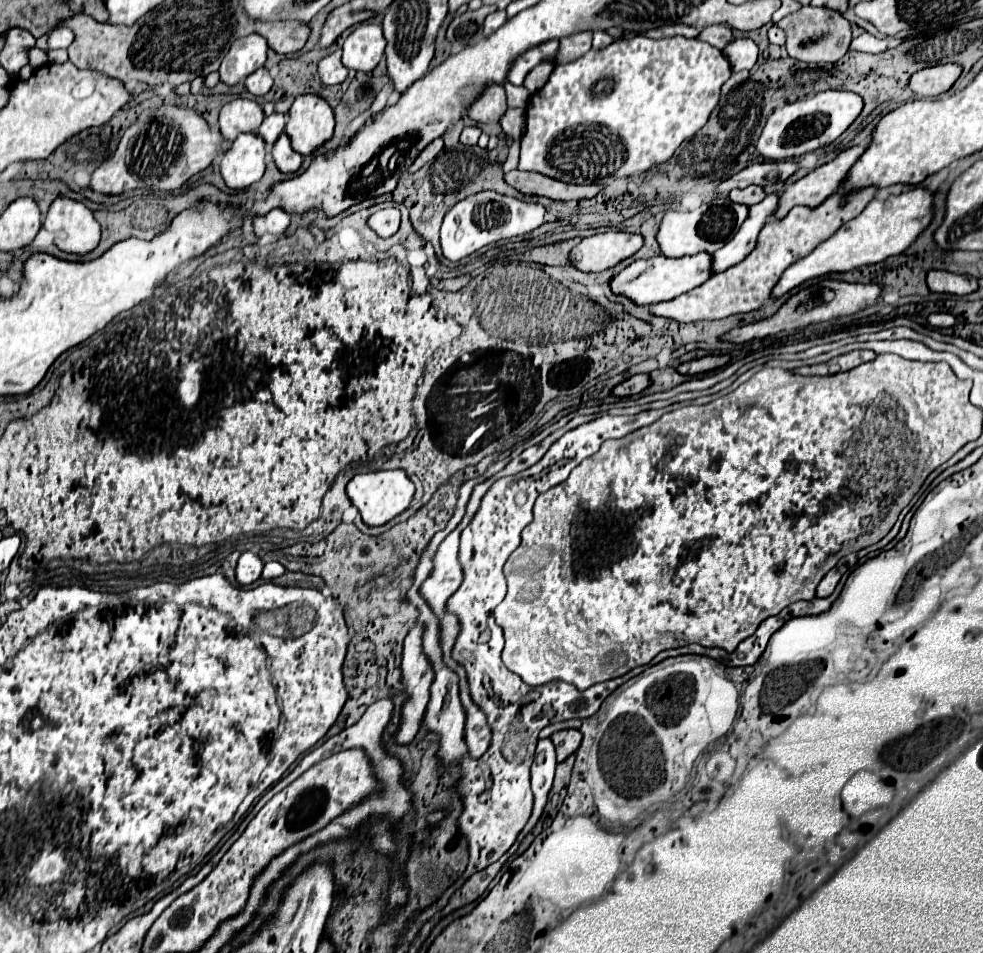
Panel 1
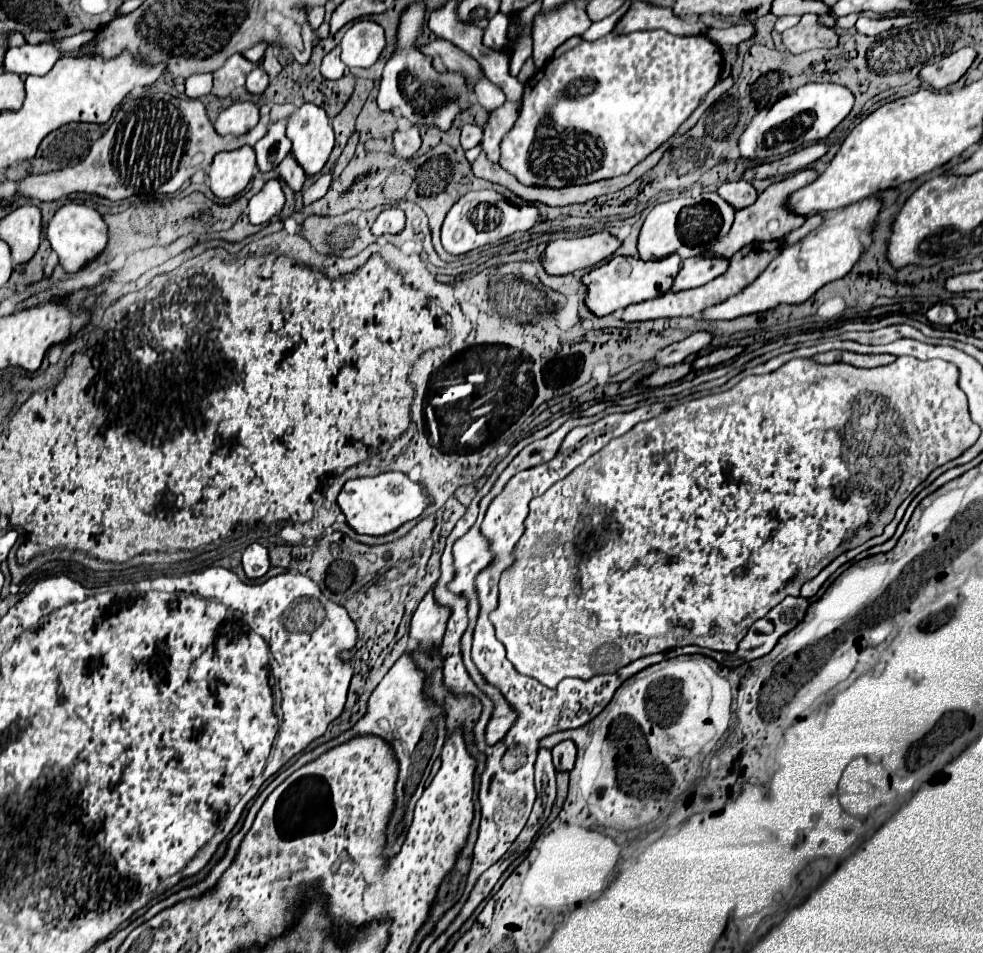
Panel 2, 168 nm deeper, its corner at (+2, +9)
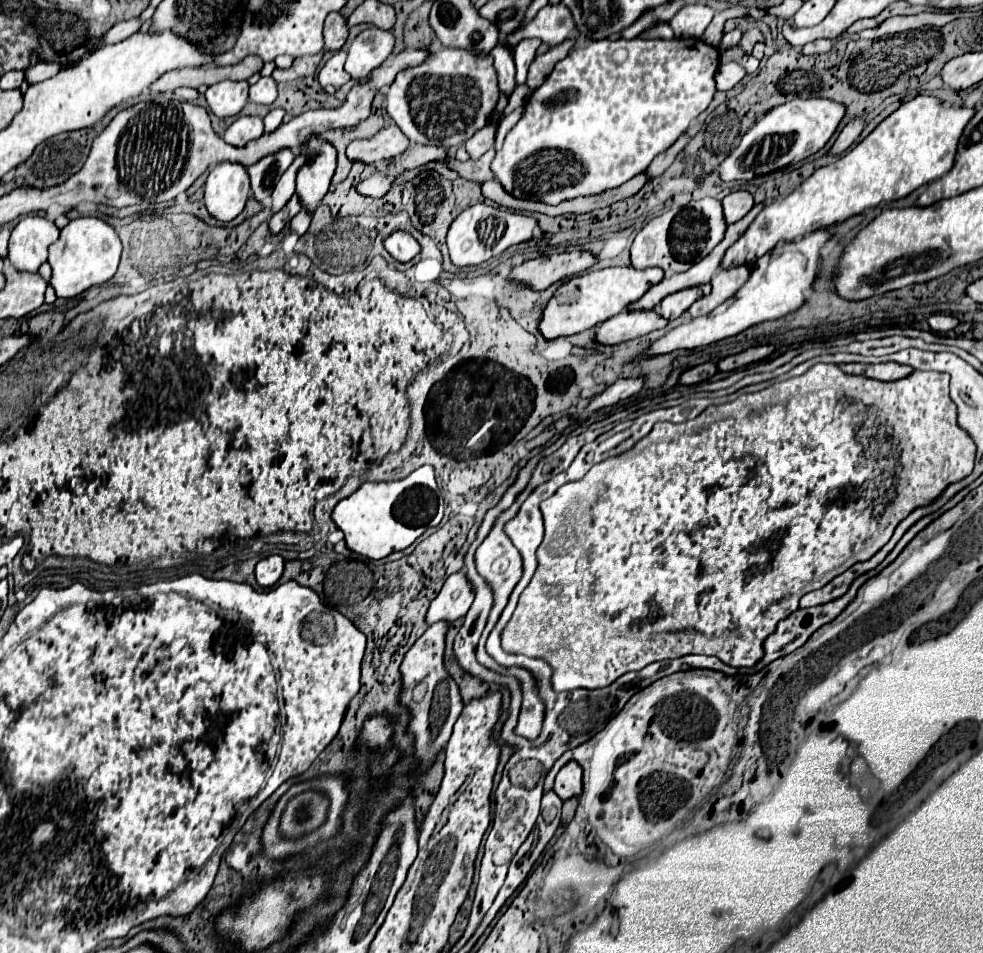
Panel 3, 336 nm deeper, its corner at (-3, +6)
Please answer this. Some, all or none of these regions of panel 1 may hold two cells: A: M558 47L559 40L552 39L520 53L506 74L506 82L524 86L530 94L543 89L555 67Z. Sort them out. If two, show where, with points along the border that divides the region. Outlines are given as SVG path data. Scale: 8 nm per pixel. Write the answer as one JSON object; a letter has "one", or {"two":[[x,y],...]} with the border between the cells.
{"A":{"two":[[554,64],[548,59],[536,64],[525,75],[523,85]]}}

